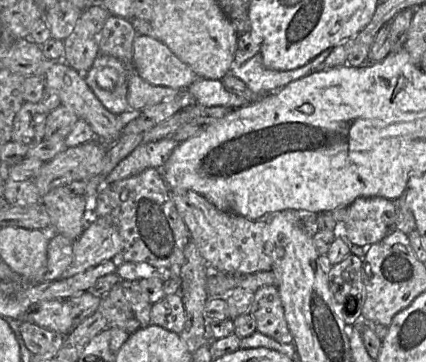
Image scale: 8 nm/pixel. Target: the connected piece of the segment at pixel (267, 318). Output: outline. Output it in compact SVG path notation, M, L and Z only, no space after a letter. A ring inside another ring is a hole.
M264 286L254 292L249 313L256 321L256 331L280 343L292 343L277 287Z

